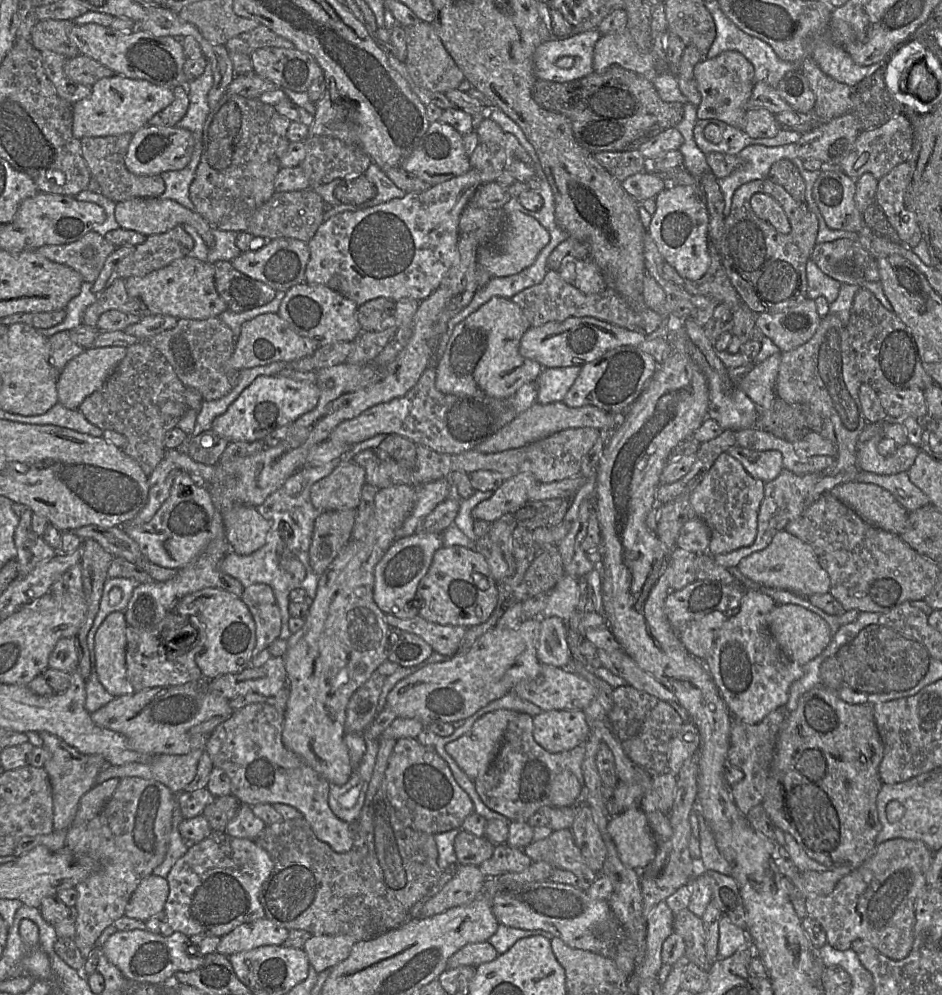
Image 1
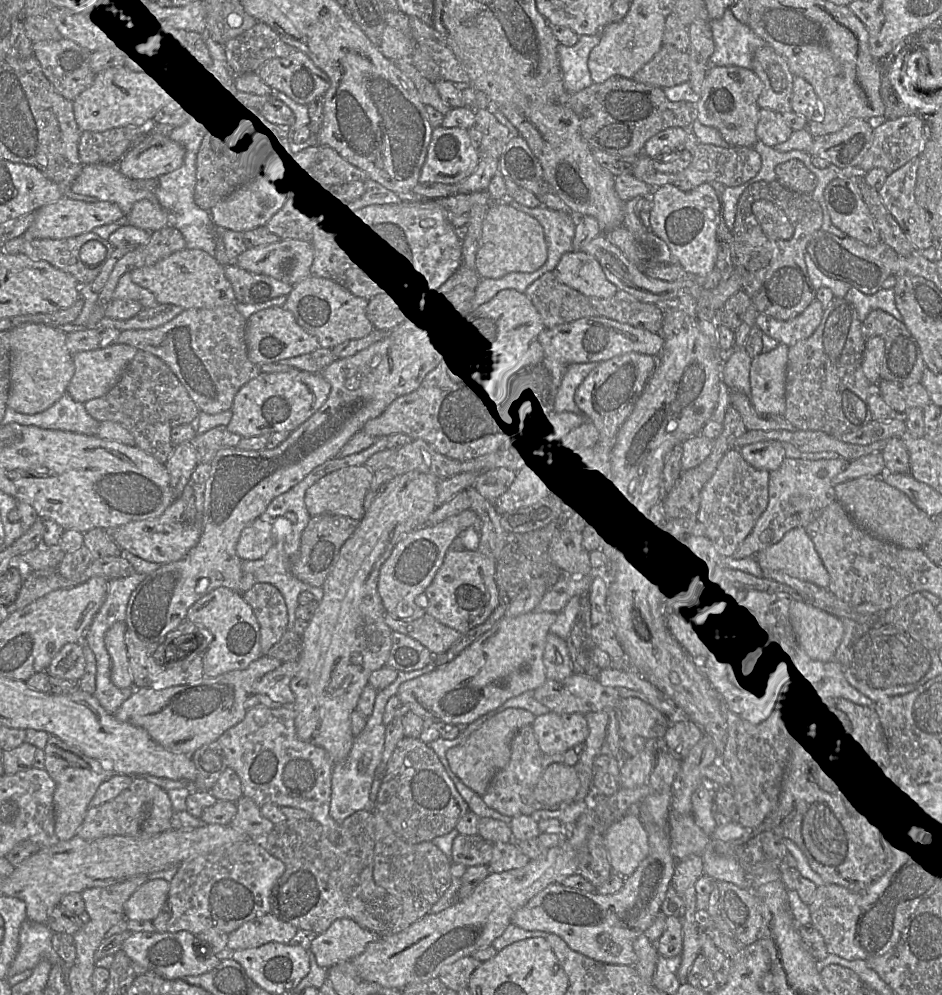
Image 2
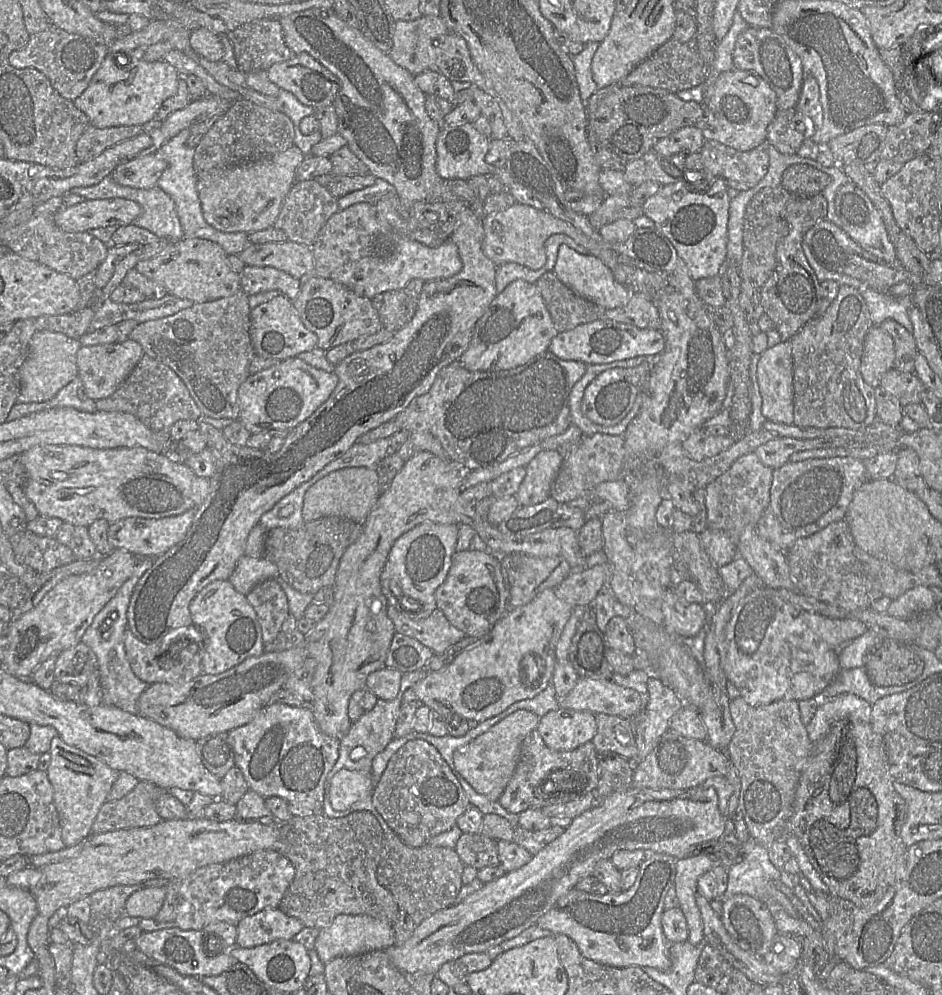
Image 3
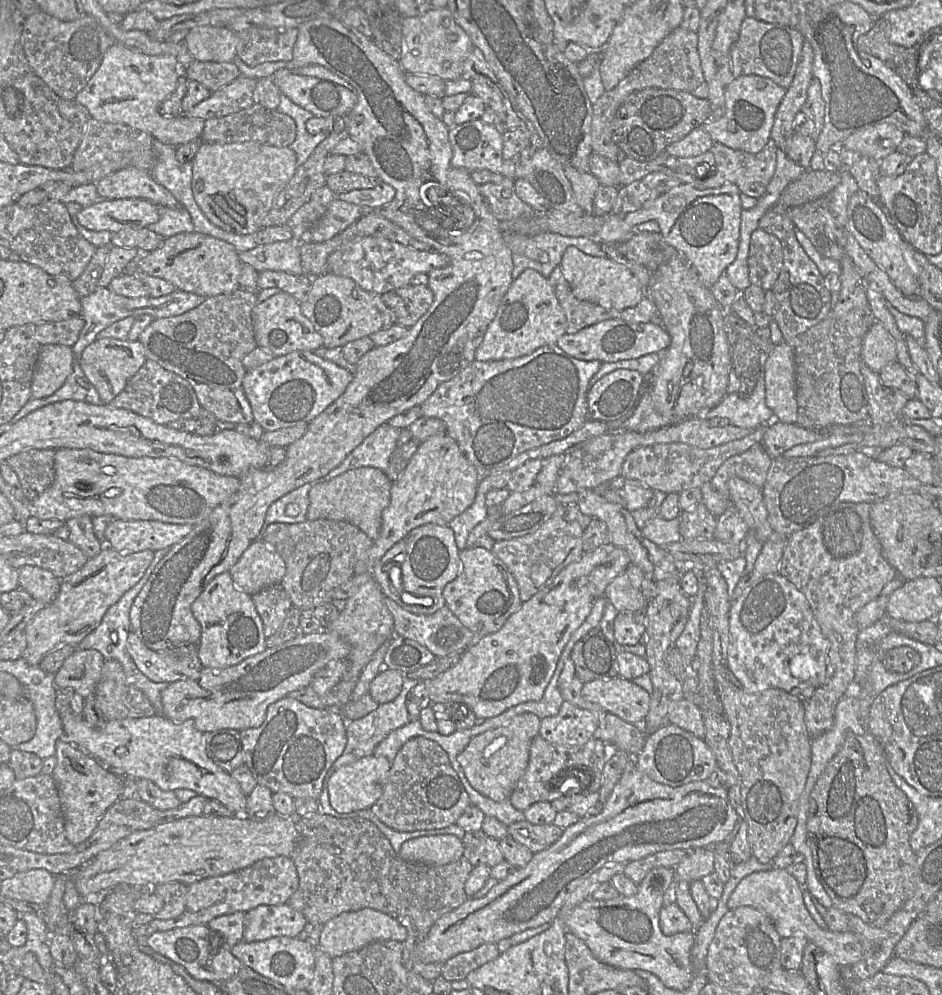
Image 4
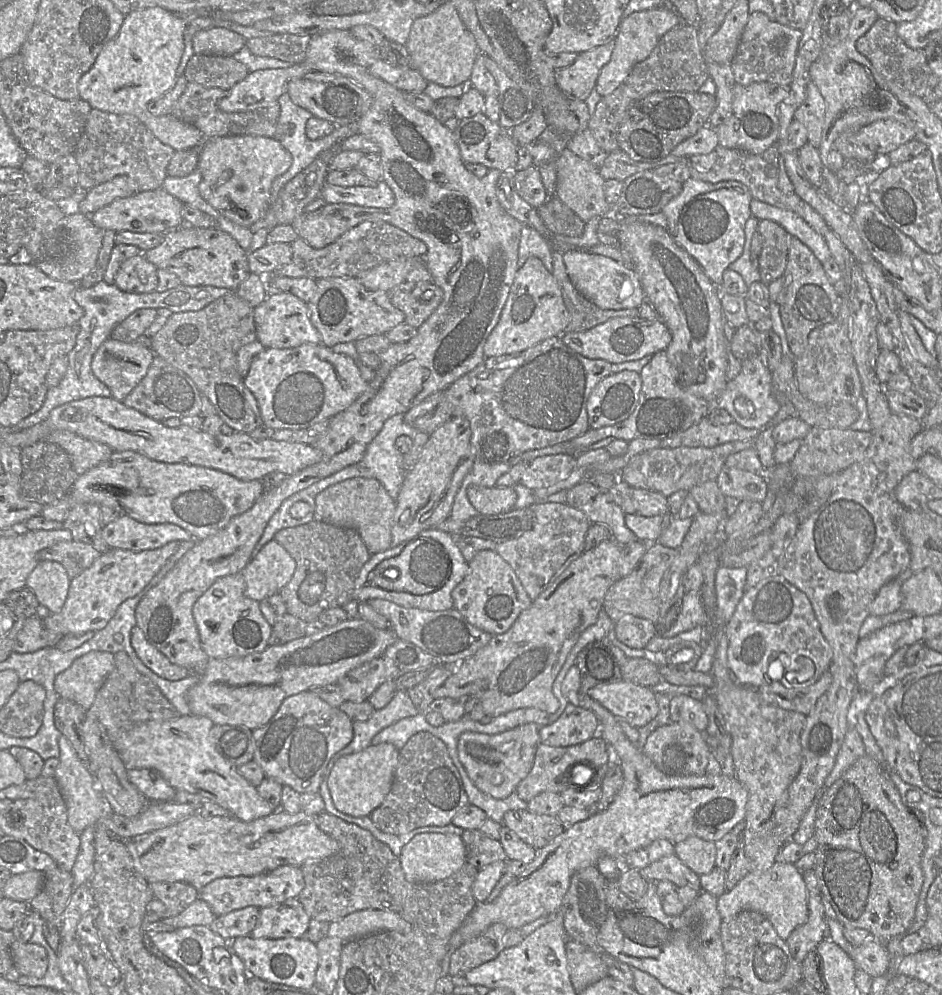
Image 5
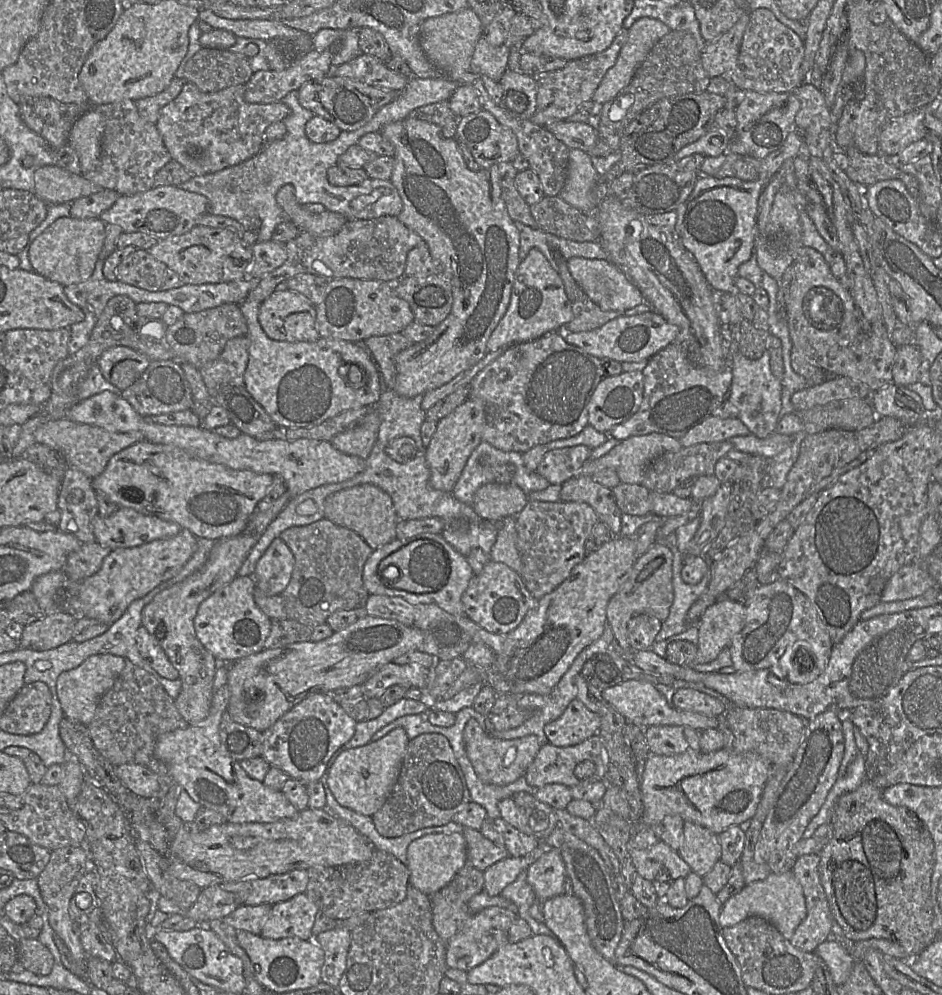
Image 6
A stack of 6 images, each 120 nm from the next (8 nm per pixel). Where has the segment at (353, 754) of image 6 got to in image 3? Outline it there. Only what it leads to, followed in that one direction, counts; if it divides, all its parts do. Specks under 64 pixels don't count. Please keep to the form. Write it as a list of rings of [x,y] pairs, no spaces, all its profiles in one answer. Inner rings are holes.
[[[339,770],[329,788],[330,802],[334,810],[344,811],[354,803],[371,797],[374,790],[371,774],[357,770]]]

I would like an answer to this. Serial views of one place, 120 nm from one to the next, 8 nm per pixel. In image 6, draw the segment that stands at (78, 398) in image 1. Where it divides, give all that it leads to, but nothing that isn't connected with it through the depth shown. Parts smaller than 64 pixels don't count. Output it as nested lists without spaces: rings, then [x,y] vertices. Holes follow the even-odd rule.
[[[126,346],[108,348],[97,360],[105,380],[120,391],[131,386],[150,363],[151,360],[145,354]]]

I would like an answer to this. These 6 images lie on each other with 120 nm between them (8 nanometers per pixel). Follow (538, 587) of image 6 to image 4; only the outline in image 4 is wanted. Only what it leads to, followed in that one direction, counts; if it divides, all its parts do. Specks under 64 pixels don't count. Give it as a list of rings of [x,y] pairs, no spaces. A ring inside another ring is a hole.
[[[558,503],[552,517],[535,532],[494,543],[492,552],[513,575],[522,602],[526,602],[539,590],[548,586],[562,569],[577,561],[584,553],[582,544],[584,529],[577,521],[567,521],[564,513],[565,505]]]

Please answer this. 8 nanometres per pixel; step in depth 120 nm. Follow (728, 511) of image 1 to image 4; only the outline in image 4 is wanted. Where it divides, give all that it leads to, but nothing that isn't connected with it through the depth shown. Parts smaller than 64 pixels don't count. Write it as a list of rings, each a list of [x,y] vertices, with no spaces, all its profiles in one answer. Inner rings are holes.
[[[755,444],[746,452],[727,459],[711,480],[711,484],[725,499],[729,499],[728,481],[731,478],[743,479],[762,489],[771,463],[772,458],[762,444]]]

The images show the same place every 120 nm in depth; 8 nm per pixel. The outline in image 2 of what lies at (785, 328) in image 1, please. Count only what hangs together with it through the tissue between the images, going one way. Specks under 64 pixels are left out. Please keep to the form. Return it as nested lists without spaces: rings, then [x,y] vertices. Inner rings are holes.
[[[816,299],[798,316],[787,321],[758,314],[756,326],[766,335],[788,347],[810,337],[821,323],[825,309]]]

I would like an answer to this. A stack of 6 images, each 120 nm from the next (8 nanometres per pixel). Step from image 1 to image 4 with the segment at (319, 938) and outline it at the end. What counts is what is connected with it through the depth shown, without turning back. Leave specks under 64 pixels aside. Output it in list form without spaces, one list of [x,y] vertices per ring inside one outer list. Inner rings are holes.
[[[363,908],[357,911],[344,912],[324,924],[317,948],[331,958],[342,956],[356,951],[364,946],[379,940],[396,940],[404,942],[407,938],[406,928],[396,917],[377,911],[372,908]]]

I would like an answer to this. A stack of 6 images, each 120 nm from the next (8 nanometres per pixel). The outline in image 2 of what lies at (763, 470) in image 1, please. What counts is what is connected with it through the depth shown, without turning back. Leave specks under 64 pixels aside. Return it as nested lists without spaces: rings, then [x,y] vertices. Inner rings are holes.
[[[777,440],[760,441],[740,448],[744,460],[758,470],[774,471],[785,458],[782,442]]]

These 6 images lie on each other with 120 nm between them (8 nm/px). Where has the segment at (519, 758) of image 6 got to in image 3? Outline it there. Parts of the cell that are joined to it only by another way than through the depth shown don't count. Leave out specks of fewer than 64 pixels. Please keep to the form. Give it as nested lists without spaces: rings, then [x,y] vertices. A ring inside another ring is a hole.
[[[525,709],[508,715],[453,753],[456,770],[477,793],[491,800],[498,800],[515,771],[522,741],[529,732],[537,728],[539,720],[538,715]]]

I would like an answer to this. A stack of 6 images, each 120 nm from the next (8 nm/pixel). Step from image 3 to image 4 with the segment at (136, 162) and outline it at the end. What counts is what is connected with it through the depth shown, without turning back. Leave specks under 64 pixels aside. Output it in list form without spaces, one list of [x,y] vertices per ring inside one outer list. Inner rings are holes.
[[[129,166],[96,183],[105,200],[143,199],[157,206],[176,208],[178,200],[152,177],[151,172]]]

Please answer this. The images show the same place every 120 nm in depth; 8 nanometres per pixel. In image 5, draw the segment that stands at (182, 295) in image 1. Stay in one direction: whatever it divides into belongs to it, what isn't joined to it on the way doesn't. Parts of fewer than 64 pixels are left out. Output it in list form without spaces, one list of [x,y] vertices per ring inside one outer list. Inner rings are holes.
[[[184,226],[170,230],[159,246],[142,253],[158,269],[175,274],[186,286],[210,285],[234,291],[250,274],[248,251],[217,227]]]

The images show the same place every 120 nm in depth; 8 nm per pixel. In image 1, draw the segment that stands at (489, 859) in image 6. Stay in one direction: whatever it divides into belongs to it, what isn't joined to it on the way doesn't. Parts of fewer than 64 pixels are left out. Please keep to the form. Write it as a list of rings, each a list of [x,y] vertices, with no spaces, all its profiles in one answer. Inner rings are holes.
[[[460,830],[454,840],[457,862],[461,865],[479,866],[491,858],[495,845],[485,836],[476,836],[468,831]]]

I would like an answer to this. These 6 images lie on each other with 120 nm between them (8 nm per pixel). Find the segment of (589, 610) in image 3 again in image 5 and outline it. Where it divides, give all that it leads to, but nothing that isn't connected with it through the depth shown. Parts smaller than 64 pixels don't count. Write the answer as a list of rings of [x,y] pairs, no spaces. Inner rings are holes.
[[[601,640],[588,643],[577,655],[575,665],[580,672],[581,692],[597,685],[622,680],[619,664]]]

